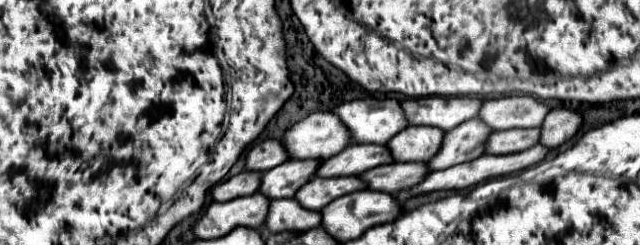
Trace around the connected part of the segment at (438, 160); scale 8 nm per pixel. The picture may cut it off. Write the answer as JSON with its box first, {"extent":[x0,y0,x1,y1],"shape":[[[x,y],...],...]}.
{"extent":[428,118,494,170],"shape":[[[478,118],[462,122],[454,130],[446,132],[440,152],[428,162],[428,166],[432,170],[444,170],[454,164],[480,158],[486,152],[486,136],[492,132],[494,130],[488,124],[484,126],[484,122]]]}

